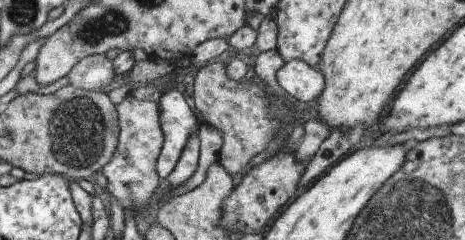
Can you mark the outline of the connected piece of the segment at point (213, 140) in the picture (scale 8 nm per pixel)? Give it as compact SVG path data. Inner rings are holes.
M201 122L198 125L197 135L200 141L200 148L196 168L185 181L179 183L179 185L170 186L166 191L163 191L163 195L159 197L159 200L163 203L197 187L204 180L204 175L209 165L218 161L218 151L222 144L221 130Z

